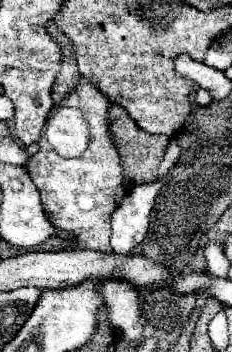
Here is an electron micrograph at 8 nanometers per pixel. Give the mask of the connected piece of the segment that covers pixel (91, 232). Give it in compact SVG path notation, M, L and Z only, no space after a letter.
M80 80L76 90L55 106L76 108L84 114L84 118L90 124L88 148L82 156L66 160L58 156L56 150L52 150L45 130L45 134L40 138L40 150L30 158L26 168L40 192L44 210L50 214L50 224L56 230L74 236L74 238L66 238L68 246L64 250L96 250L102 254L112 254L110 216L126 196L126 184L122 178L120 158L112 144L108 122L106 122L106 112L110 108L110 102L104 94L100 94L96 84L88 80Z

